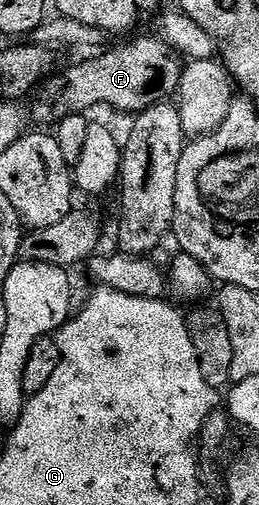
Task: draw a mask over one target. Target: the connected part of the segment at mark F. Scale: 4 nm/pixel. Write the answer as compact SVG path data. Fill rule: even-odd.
M157 34L144 35L135 43L126 43L123 47L105 51L98 53L103 55L95 59L86 59L68 68L63 75L55 74L47 78L33 96L35 99L30 107L31 117L38 123L54 125L59 119L89 112L89 107L98 107L101 103L107 103L118 111L137 113L177 92L183 60L172 53L170 44L165 43Z

